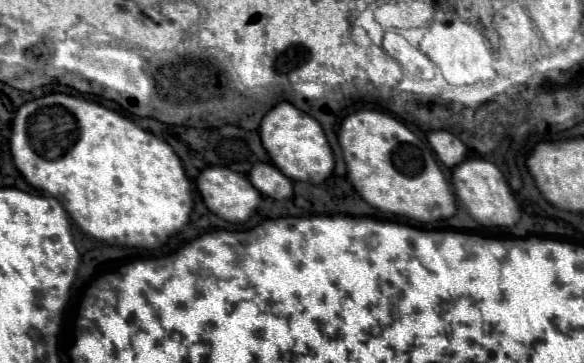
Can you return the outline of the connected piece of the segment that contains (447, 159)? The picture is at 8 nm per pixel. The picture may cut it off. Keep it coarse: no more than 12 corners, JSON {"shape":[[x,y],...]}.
{"shape":[[433,130],[429,144],[447,168],[467,156],[465,144],[447,130]]}

